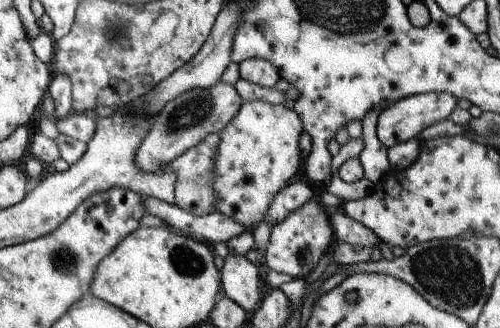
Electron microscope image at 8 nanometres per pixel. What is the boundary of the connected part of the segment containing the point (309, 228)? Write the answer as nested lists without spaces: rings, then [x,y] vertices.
[[[311,199],[270,229],[263,261],[270,271],[290,275],[293,279],[303,279],[318,265],[320,258],[330,251],[335,242],[324,209],[320,203]]]

